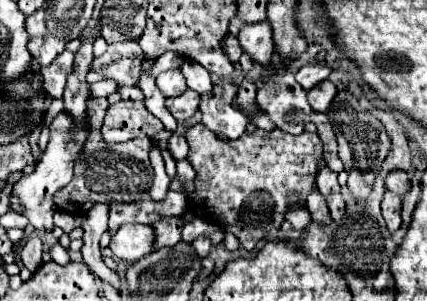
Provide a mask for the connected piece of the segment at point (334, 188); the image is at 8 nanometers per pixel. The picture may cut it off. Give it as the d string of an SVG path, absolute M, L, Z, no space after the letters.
M321 166L319 168L319 174L317 174L317 187L319 192L323 194L323 196L329 196L329 194L333 194L340 190L340 185L337 179L338 173L329 170L326 166Z

